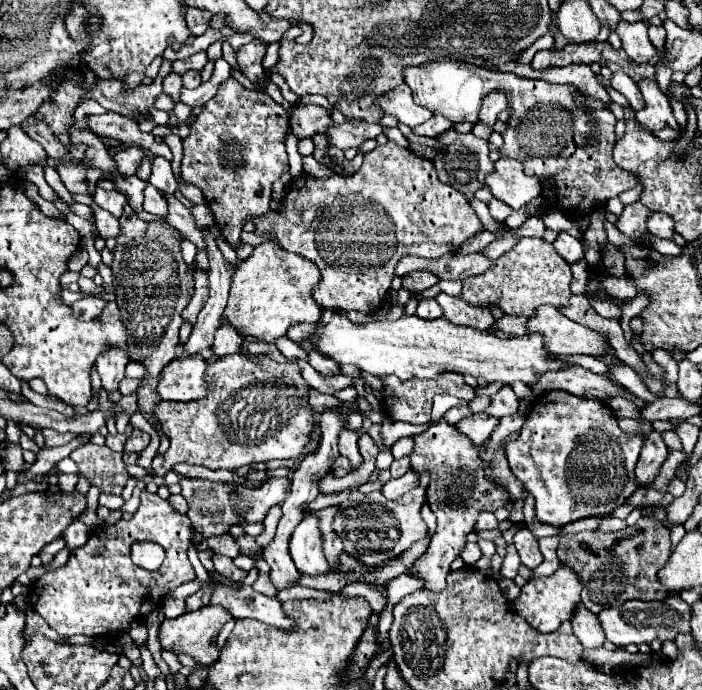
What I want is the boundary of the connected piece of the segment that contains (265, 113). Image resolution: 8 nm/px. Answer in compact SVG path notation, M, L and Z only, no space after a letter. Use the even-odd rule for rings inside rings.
M230 77L204 105L192 123L190 135L182 139L182 177L204 193L224 239L232 247L240 245L244 223L268 211L272 183L288 171L286 133L286 109L274 103L268 93L246 89Z

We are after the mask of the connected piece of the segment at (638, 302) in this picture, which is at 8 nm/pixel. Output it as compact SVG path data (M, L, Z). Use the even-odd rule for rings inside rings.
M645 294L638 295L623 304L617 303L622 311L620 324L623 332L626 333L626 339L628 339L628 341L632 339L632 335L630 335L630 319L635 317L635 315L640 315L641 312L647 307L648 303L649 300Z

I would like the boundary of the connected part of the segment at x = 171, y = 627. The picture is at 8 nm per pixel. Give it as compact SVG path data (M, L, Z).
M206 605L198 611L184 613L176 619L164 619L164 623L160 625L160 645L162 645L162 649L168 649L172 653L188 653L200 665L212 665L220 655L220 649L214 643L214 639L218 637L222 627L232 619L234 617L220 605Z

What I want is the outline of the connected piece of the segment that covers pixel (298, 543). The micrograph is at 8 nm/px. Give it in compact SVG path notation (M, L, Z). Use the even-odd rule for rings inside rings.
M306 515L294 529L290 539L290 553L302 575L322 575L330 571L322 553L322 535L314 515Z

